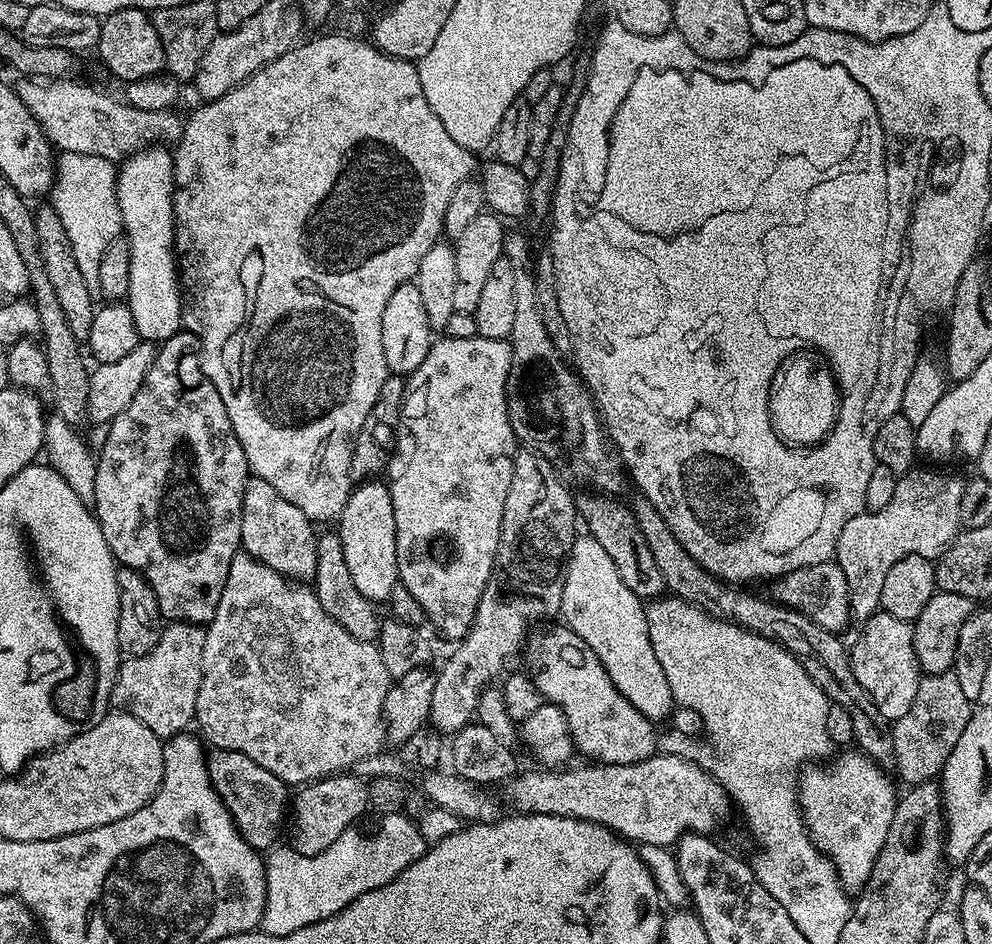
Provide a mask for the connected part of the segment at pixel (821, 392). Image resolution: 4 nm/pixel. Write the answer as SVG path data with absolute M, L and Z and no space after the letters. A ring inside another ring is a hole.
M800 356L790 360L790 364L776 366L769 376L768 384L772 386L772 390L766 396L766 417L770 428L774 430L774 436L780 440L781 447L790 450L796 444L828 444L830 438L835 435L844 417L836 416L838 412L838 390L836 390L836 378L834 378L836 372L830 372L828 368L830 366L826 364L818 364L816 360Z

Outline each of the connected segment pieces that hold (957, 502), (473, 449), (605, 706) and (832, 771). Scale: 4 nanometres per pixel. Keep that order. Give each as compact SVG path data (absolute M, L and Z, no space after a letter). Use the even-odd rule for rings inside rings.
M914 466L910 471L903 473L894 486L894 498L890 498L887 506L882 510L869 512L867 510L859 516L850 518L846 526L842 526L842 534L838 534L836 543L836 555L834 562L846 574L846 586L850 594L850 610L852 620L863 622L870 619L880 608L882 598L882 581L886 579L886 573L894 562L910 554L918 554L919 557L926 557L931 560L939 559L941 553L948 548L948 545L956 539L960 527L961 502L964 493L965 481L950 474L944 474L942 470L928 470Z
M445 335L443 339L437 339L433 343L422 366L418 366L418 370L414 370L412 375L407 377L404 405L400 407L400 418L403 431L405 428L409 438L412 439L412 448L406 449L404 453L402 453L403 451L399 453L399 456L401 455L400 465L397 468L392 466L387 469L386 483L394 506L398 582L402 586L406 586L406 590L410 590L410 594L414 594L414 599L422 606L429 625L433 624L446 639L452 640L451 642L459 642L464 639L471 628L471 623L474 622L475 611L478 610L479 599L482 598L482 590L486 590L486 582L492 573L502 530L502 510L506 506L506 494L510 491L512 463L518 451L518 441L507 414L507 382L512 365L511 343L508 340L482 338L477 335L470 338L454 338Z
M557 622L553 628L539 628L537 627L527 637L528 668L526 667L526 672L541 697L547 703L562 710L572 735L575 751L579 755L581 752L582 755L588 756L584 758L597 764L633 764L657 755L657 725L645 718L638 710L634 710L634 706L630 706L626 698L622 698L614 682L610 682L610 674L606 674L602 662L598 662L598 654L594 654L594 650L590 650L590 646L586 646L586 642L582 642L582 638L578 638L578 634L574 634L574 630L570 630L563 623Z
M844 750L840 757L829 759L823 766L808 766L798 776L798 803L808 829L808 837L816 843L836 868L836 877L848 890L859 890L872 877L874 862L886 842L886 830L894 822L898 791L888 778L889 773L859 750Z

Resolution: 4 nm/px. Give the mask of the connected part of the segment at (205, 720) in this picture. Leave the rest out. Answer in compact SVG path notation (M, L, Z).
M238 554L230 562L230 574L226 574L226 586L222 590L222 598L218 598L217 612L206 624L204 633L206 646L202 646L202 686L198 686L194 720L197 725L200 723L199 735L209 745L212 743L213 749L246 754L246 758L254 758L258 766L270 770L270 774L274 774L282 783L305 786L326 776L343 773L362 758L372 756L385 747L384 703L390 687L390 677L386 662L382 662L380 649L370 642L358 642L358 638L351 636L347 630L342 630L342 626L338 626L338 622L334 622L334 618L322 610L322 602L318 602L315 591L307 583L290 581L278 574L278 570L270 570L270 566L258 562L252 556Z

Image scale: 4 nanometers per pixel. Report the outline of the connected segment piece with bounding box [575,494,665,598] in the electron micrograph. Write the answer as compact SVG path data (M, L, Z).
M592 494L596 496L579 496L575 497L576 511L579 519L586 527L587 535L593 536L598 542L598 546L602 546L602 550L606 550L606 554L610 554L614 566L618 570L618 575L622 577L622 582L626 582L626 586L630 586L630 590L634 590L634 594L641 598L656 598L665 591L664 579L658 570L658 565L654 562L654 554L650 554L650 546L646 546L646 538L642 538L642 530L638 530L638 522L634 518L634 514L624 505L618 504L614 498L605 498L600 494Z

